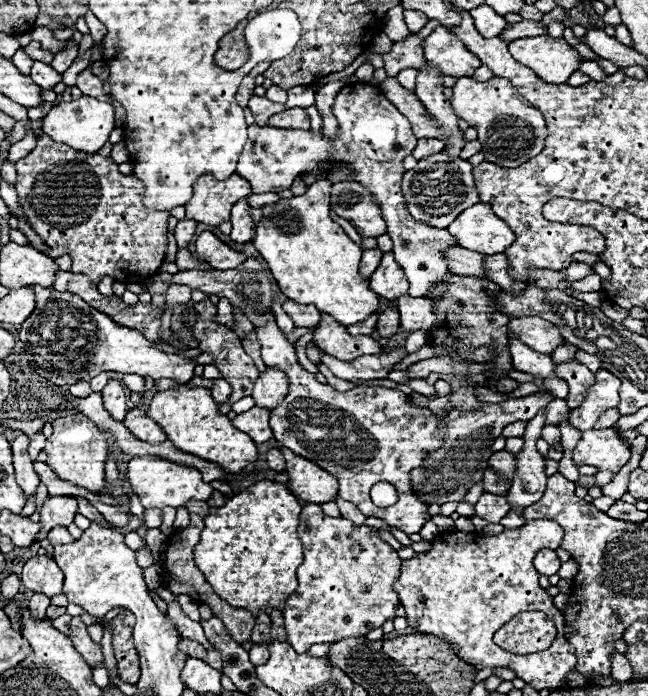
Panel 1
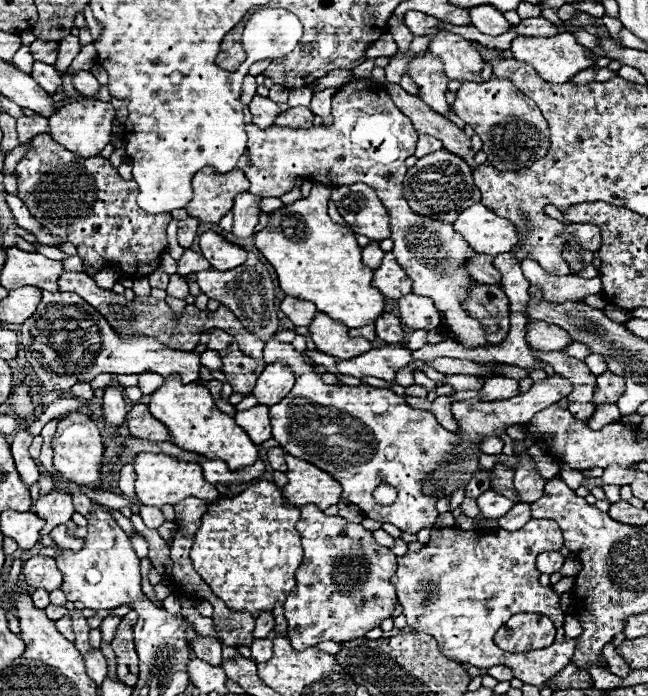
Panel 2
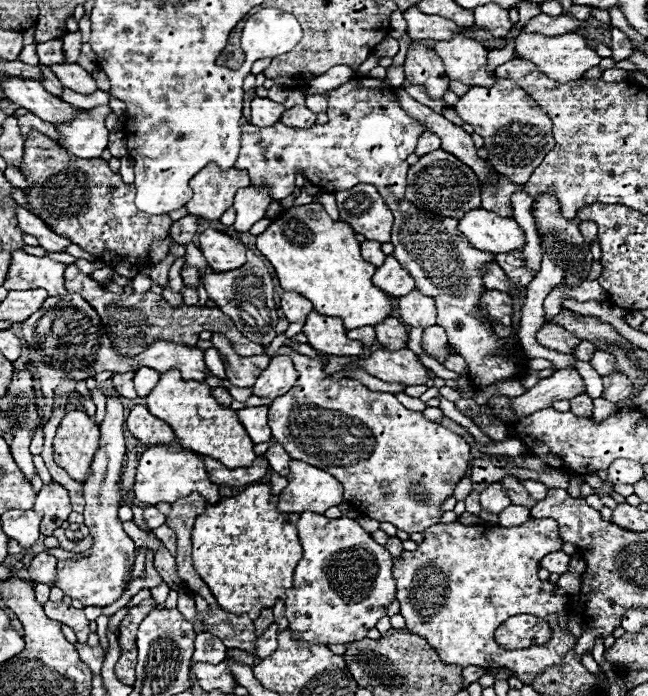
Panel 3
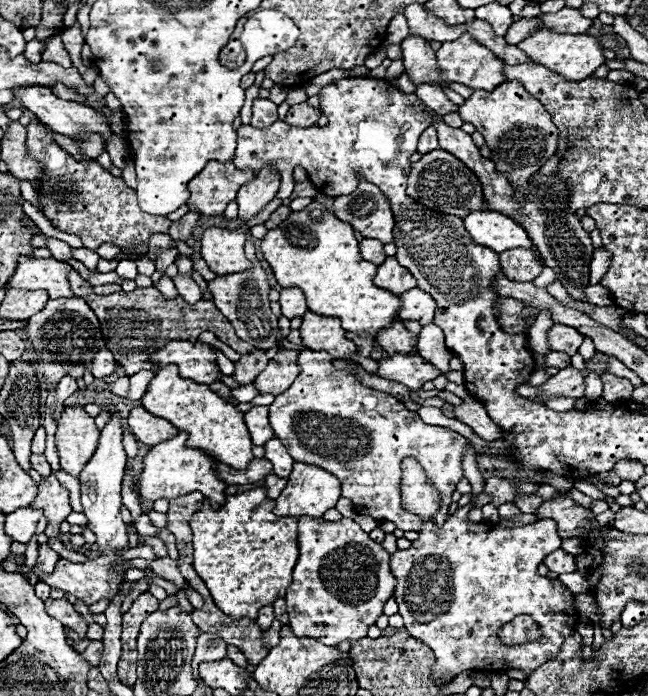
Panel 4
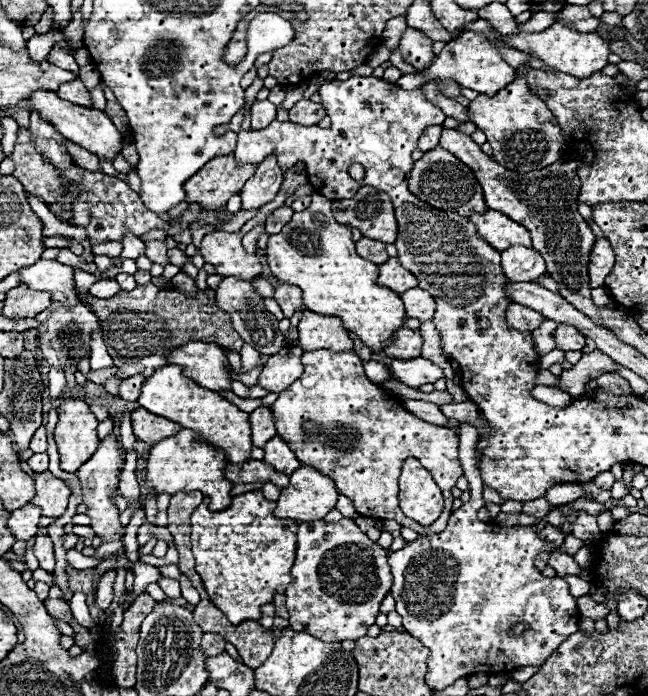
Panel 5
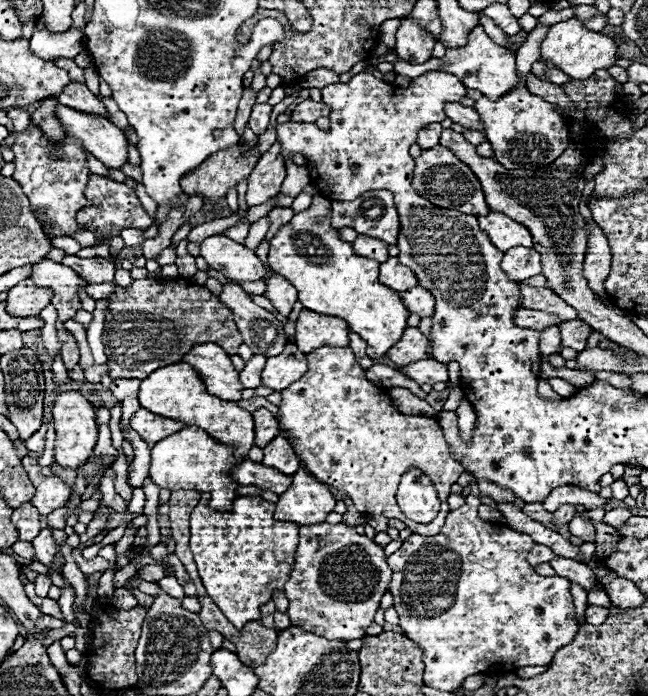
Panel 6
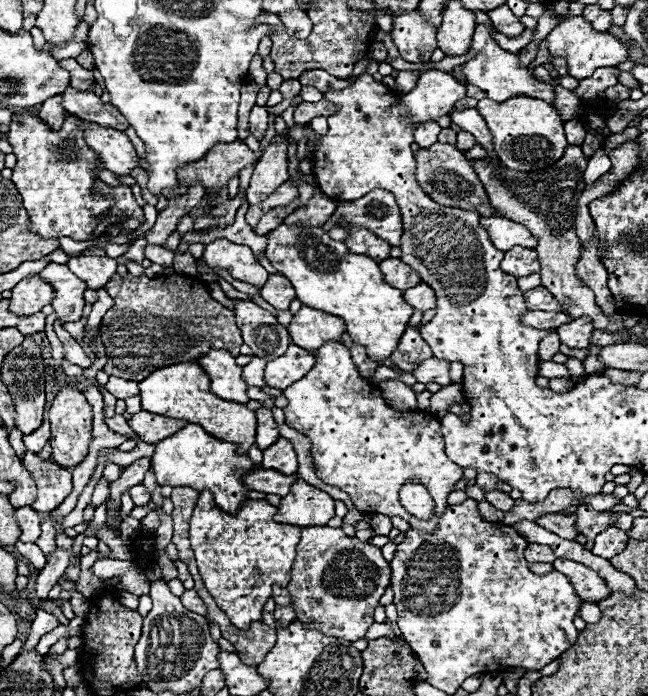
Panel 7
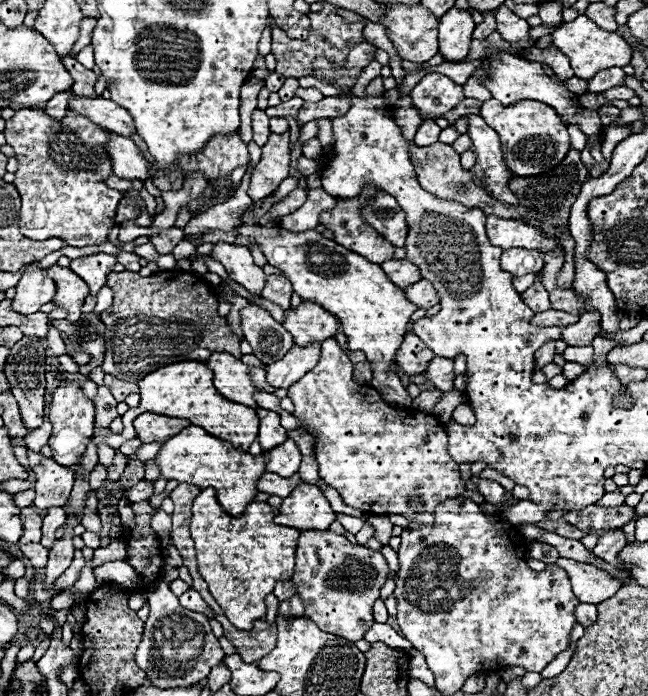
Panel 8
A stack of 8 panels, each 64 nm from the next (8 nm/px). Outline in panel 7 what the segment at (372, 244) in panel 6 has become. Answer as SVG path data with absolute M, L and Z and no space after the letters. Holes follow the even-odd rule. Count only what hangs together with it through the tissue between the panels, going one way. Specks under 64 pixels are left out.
M346 226L350 230L350 238L346 240L346 246L350 248L350 252L354 254L364 254L376 262L382 262L386 258L390 258L390 244L378 236L374 236L370 230L364 228L354 228L354 226Z

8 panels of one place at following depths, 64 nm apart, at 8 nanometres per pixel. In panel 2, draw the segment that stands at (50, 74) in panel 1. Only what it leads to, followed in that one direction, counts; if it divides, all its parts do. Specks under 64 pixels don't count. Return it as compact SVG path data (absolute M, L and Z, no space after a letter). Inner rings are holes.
M34 62L30 76L32 76L48 94L54 94L56 88L62 84L60 72L54 70L54 66L44 64L44 62Z

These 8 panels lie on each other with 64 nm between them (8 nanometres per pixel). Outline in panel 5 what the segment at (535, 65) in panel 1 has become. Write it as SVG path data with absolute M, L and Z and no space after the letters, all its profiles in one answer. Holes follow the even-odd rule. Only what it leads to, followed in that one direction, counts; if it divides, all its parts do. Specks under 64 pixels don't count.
M552 24L550 28L546 28L544 32L538 32L538 34L518 34L518 36L500 36L500 34L496 34L496 36L506 46L524 50L524 52L540 58L550 68L556 68L556 70L560 70L564 74L570 74L570 76L574 76L578 80L588 78L588 76L600 72L608 64L610 48L608 48L608 44L598 34L576 32L574 28L564 26L564 24Z

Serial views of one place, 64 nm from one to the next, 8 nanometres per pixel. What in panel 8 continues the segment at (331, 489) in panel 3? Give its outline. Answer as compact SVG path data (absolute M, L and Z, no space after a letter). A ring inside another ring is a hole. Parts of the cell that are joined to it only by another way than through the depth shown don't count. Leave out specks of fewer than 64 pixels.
M300 482L296 492L290 492L282 500L280 514L274 516L276 524L290 526L296 530L328 530L328 526L336 520L330 502L318 486Z

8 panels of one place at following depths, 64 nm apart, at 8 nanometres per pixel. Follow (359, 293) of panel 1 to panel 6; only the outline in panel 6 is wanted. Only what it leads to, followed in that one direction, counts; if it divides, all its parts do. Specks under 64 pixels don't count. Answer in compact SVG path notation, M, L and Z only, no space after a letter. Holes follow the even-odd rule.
M314 196L312 206L278 230L270 240L268 266L274 274L284 276L292 286L298 288L298 300L304 308L338 316L348 322L350 332L356 332L366 344L370 358L380 358L400 340L408 310L400 300L400 294L378 282L378 262L354 254L352 242L340 238L338 230L330 224L330 200Z

